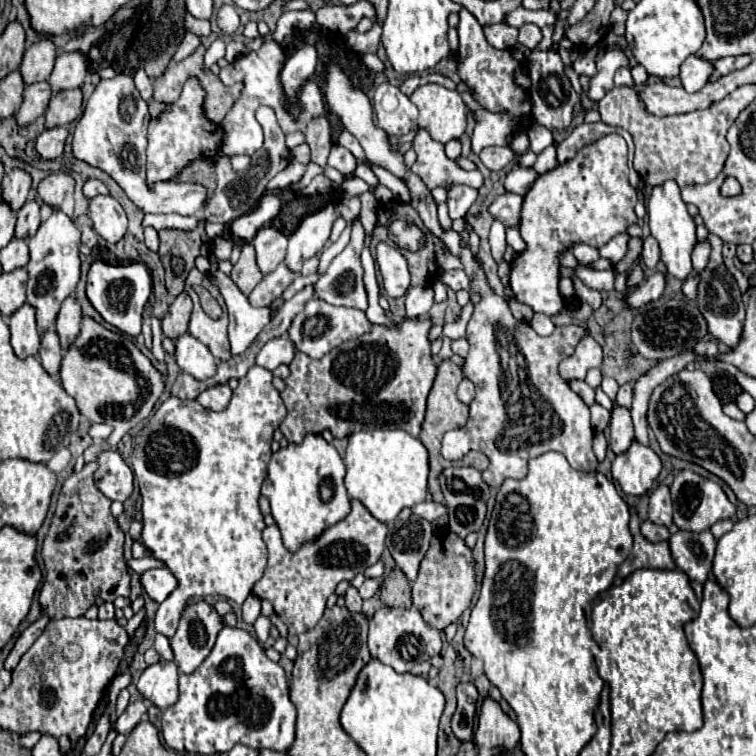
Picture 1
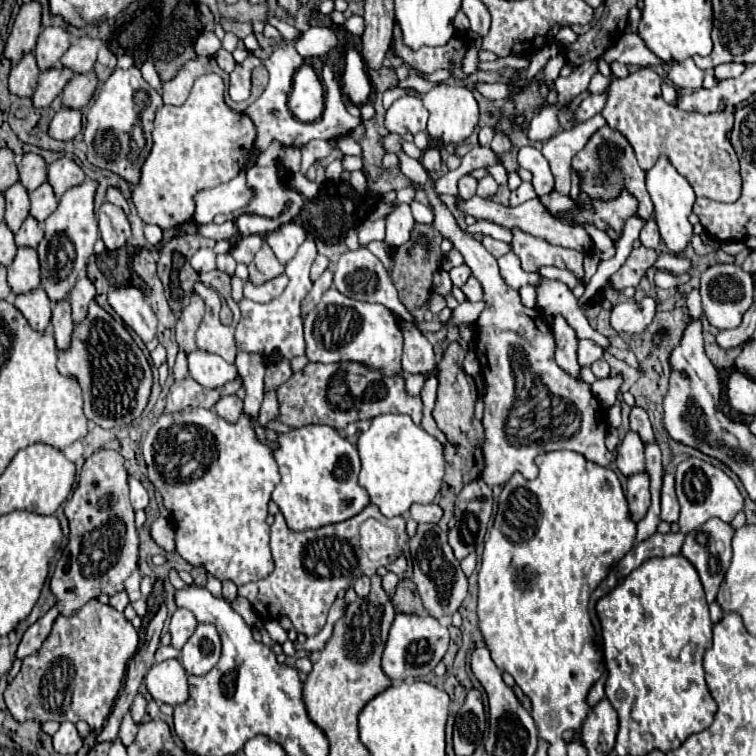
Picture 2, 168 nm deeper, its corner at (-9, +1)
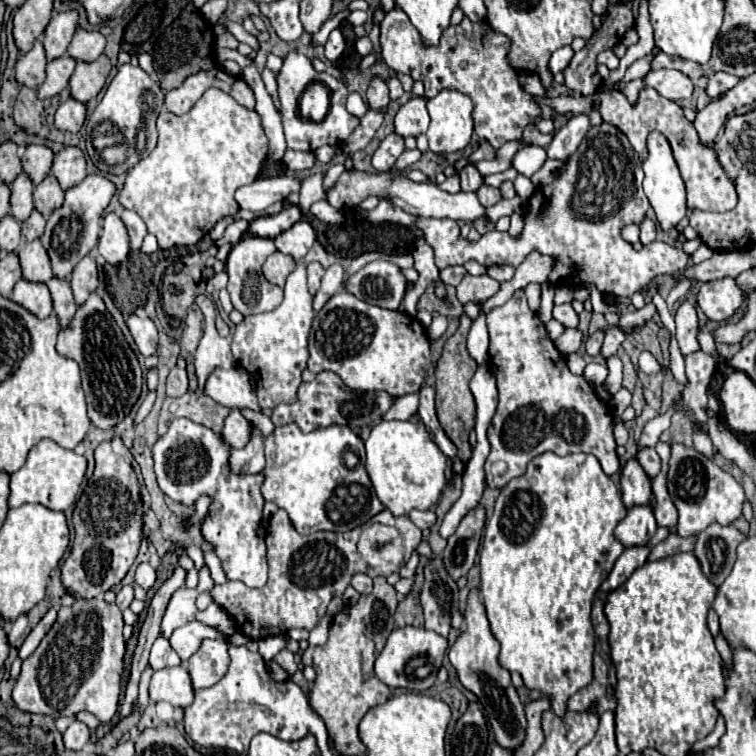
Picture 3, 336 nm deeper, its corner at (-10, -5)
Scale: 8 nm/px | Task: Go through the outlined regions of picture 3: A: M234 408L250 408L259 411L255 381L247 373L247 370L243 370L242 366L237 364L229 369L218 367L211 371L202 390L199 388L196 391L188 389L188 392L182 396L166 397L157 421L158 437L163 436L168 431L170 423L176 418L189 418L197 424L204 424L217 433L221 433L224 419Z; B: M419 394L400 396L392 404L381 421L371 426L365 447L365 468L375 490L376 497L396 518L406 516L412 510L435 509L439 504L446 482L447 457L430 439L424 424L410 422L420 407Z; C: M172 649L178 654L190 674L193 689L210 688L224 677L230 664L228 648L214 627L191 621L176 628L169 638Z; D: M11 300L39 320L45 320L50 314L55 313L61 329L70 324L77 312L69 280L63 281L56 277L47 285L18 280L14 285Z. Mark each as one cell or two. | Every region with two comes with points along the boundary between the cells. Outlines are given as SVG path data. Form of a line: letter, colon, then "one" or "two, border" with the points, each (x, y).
A: two, border (202, 390), (221, 405), (225, 405), (230, 409)
B: two, border (382, 419), (388, 421), (392, 419), (400, 421), (409, 419)
C: two, border (221, 638), (206, 637), (195, 652), (183, 663)
D: two, border (47, 285), (51, 299), (53, 312)

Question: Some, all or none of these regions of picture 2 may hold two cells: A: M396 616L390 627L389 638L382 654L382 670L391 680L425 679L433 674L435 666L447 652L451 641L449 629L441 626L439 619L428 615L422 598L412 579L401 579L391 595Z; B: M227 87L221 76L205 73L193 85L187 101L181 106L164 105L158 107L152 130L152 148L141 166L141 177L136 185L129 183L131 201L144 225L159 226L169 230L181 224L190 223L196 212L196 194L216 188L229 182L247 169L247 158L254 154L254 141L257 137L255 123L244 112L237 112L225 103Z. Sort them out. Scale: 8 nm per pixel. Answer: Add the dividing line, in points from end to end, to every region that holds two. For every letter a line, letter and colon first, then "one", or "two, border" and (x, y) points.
A: two, border (396, 613), (411, 613), (426, 614)
B: one

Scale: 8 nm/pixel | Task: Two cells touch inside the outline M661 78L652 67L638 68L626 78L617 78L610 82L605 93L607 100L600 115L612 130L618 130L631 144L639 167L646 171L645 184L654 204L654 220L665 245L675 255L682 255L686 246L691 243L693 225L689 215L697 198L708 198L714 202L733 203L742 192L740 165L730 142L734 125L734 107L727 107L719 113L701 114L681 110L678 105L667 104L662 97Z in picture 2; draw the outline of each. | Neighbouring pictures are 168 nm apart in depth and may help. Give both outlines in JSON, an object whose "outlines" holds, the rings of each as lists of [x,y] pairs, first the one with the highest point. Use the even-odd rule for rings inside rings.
{"outlines":[[[[652,67],[638,68],[626,78],[617,78],[610,82],[605,93],[607,100],[600,115],[606,120],[612,130],[618,130],[631,144],[639,167],[647,171],[653,167],[659,156],[669,157],[669,161],[677,172],[691,184],[697,198],[708,198],[714,202],[733,203],[739,199],[742,192],[740,165],[730,142],[730,135],[734,125],[734,107],[727,107],[719,113],[701,114],[699,112],[687,112],[681,110],[678,105],[667,104],[662,97],[661,78]]],[[[661,155],[655,165],[646,171],[645,184],[647,192],[654,204],[654,220],[659,227],[659,233],[665,245],[675,255],[682,255],[686,246],[691,243],[693,225],[690,224],[689,215],[692,214],[696,194],[684,176],[670,163],[669,157]]]]}

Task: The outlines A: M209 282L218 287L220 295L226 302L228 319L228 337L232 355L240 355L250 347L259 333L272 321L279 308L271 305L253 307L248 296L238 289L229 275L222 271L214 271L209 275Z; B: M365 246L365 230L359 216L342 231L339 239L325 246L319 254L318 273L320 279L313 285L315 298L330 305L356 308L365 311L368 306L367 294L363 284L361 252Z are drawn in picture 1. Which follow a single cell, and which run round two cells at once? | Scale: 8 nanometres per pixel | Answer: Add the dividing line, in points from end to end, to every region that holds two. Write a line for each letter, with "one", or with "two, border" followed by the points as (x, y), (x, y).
A: one
B: two, border (350, 223), (348, 242), (320, 275)

